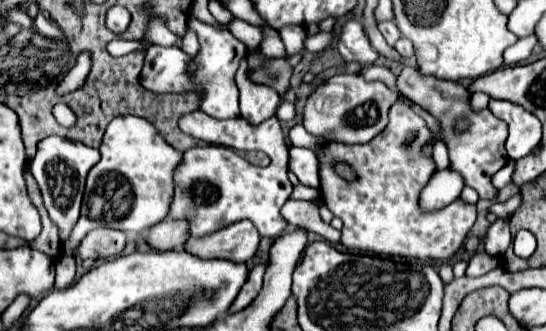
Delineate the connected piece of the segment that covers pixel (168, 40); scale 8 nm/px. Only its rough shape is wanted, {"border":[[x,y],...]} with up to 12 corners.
{"border":[[162,19],[150,21],[144,39],[158,45],[180,45],[182,39],[162,25]]}

